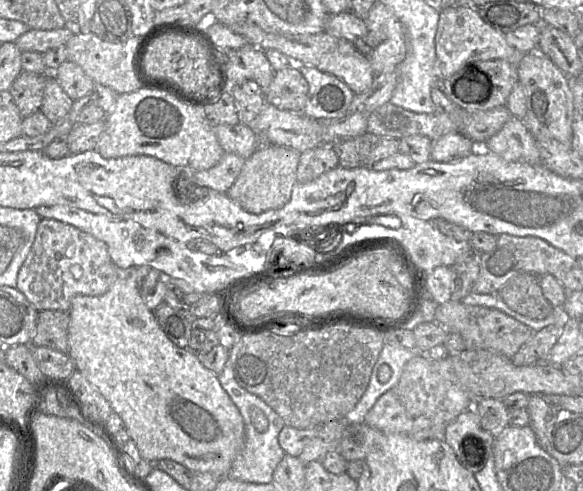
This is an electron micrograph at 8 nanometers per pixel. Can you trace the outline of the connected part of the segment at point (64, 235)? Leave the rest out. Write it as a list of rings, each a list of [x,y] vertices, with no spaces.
[[[42,218],[34,243],[22,264],[16,289],[38,310],[69,312],[76,295],[100,296],[108,291],[121,272],[111,260],[107,245],[91,234],[58,221]]]

